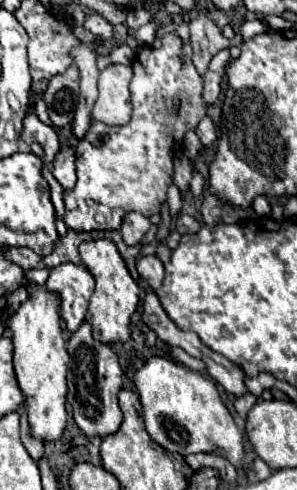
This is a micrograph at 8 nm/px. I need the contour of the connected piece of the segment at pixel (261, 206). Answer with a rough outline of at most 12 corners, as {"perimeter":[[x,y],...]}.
{"perimeter":[[265,196],[252,205],[257,218],[270,217],[271,205]]}

